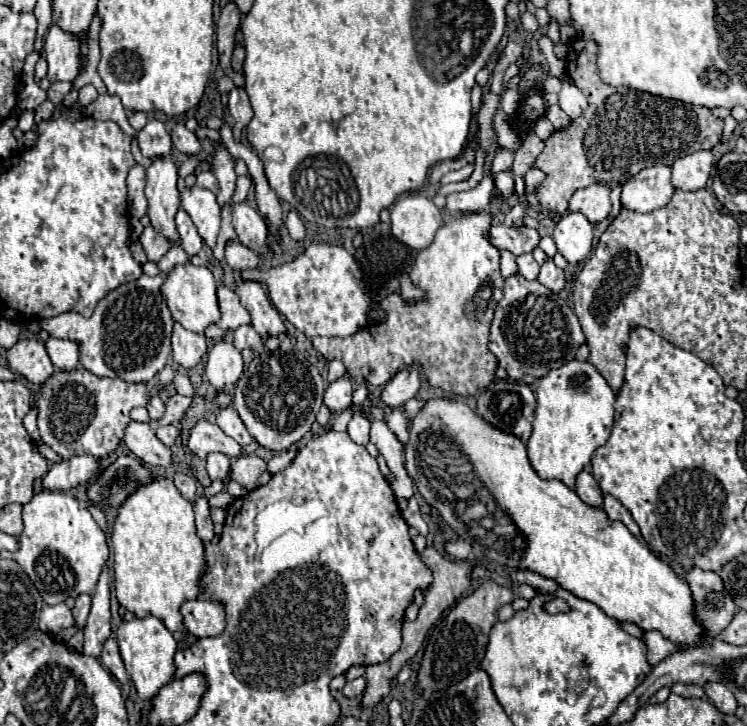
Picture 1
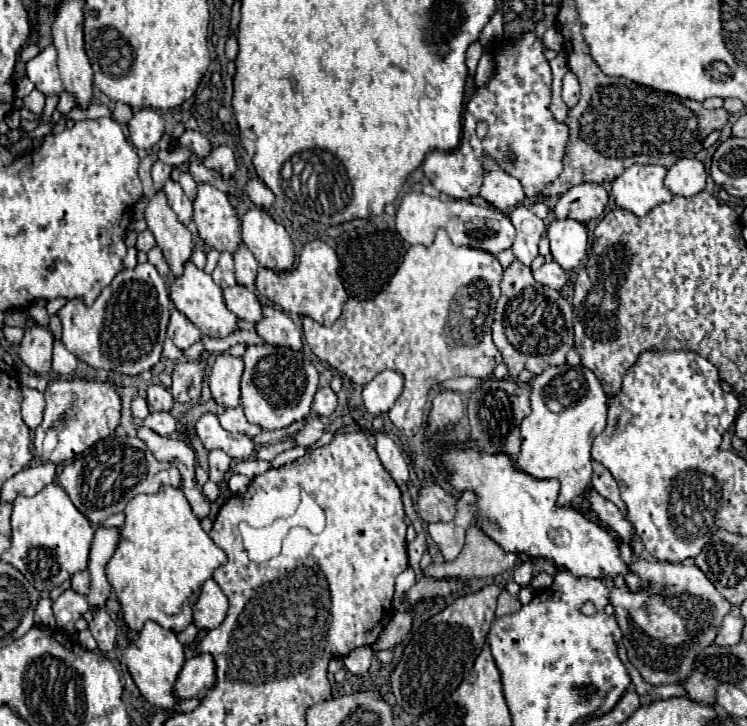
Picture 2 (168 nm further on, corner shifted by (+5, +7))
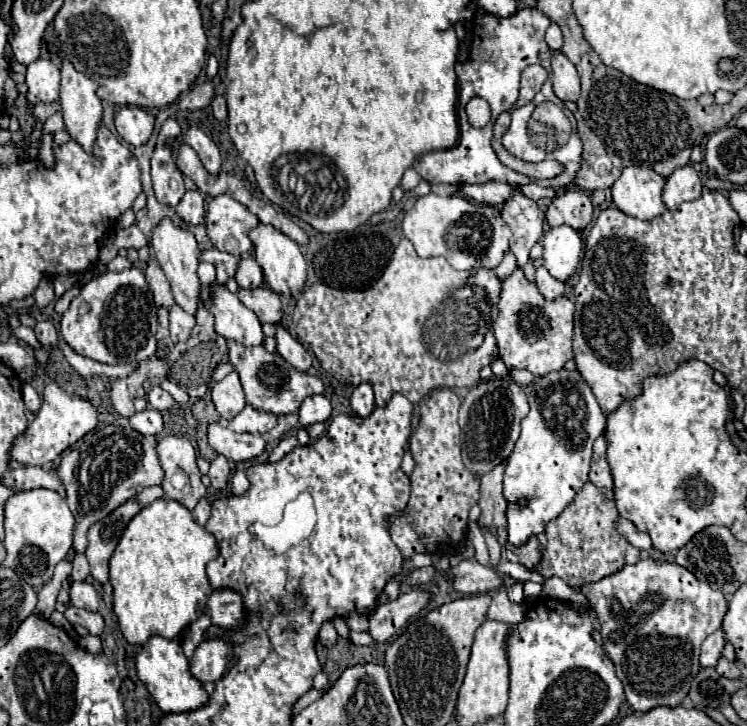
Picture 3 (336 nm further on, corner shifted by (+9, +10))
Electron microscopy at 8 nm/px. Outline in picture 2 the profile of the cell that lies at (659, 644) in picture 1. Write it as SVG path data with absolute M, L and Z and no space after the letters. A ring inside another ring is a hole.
M635 561L631 565L631 571L637 573L639 577L647 579L651 583L651 589L631 593L631 591L627 591L621 577L617 577L613 581L613 587L609 589L611 591L609 601L615 607L615 613L617 613L615 619L623 631L623 645L627 649L627 657L629 657L631 665L637 667L637 671L641 673L641 677L647 683L651 683L651 685L673 683L675 685L695 669L695 659L703 651L703 647L707 647L715 641L723 617L731 611L731 603L727 603L727 599L723 599L723 595L719 595L719 591L715 591L713 583L703 575L703 571L699 571L699 567L695 567L693 561L687 561L687 563Z

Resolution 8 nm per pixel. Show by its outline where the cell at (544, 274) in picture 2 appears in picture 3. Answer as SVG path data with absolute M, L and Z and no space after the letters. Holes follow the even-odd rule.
M539 266L537 268L537 278L535 278L535 284L539 288L539 292L543 294L545 300L557 300L559 296L563 296L563 290L565 290L565 284L555 280L545 266Z

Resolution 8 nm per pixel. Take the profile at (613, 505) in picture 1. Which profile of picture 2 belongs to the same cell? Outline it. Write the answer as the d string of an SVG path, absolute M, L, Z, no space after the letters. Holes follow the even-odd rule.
M593 461L593 481L591 481L591 485L593 485L605 499L613 501L613 503L619 507L619 511L623 511L623 515L627 513L627 507L625 507L623 499L619 497L619 487L617 487L615 479L613 479L611 473L609 473L601 463L597 463L597 461Z

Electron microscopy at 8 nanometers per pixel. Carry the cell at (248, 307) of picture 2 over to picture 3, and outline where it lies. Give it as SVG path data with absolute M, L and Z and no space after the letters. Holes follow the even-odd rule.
M239 288L237 298L249 310L253 310L263 324L277 324L283 318L279 294L275 294L269 288L255 288L255 290L243 290L243 288Z

